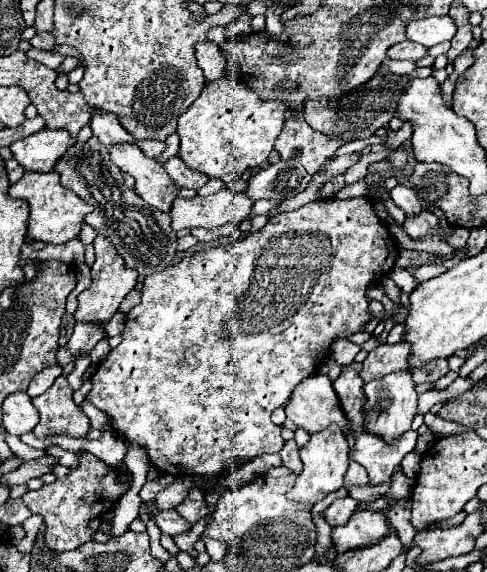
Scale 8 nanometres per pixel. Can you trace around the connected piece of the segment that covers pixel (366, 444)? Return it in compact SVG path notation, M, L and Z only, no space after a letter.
M415 430L407 432L407 436L403 436L403 440L397 440L391 448L387 448L377 436L361 432L355 440L353 450L349 452L349 458L359 462L367 470L373 484L381 484L391 478L391 472L401 464L403 456L415 448L415 442Z

